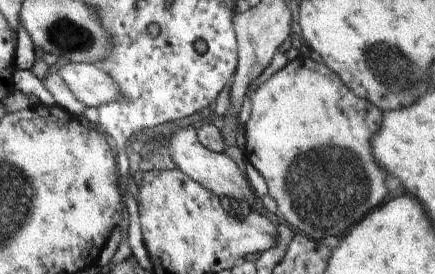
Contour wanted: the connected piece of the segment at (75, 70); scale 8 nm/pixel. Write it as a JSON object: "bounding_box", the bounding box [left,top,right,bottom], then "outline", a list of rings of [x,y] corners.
{"bounding_box":[57,62,121,109],"outline":[[[68,62],[59,67],[57,74],[85,107],[97,109],[101,104],[121,100],[121,92],[117,90],[119,86],[97,65]]]}

